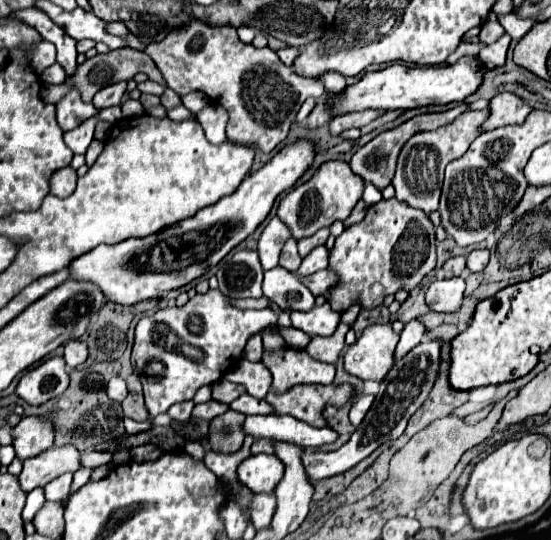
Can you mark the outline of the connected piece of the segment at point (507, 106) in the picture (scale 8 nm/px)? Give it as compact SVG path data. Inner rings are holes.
M501 92L497 94L491 104L491 116L483 124L483 130L499 128L499 126L509 126L509 124L523 124L527 114L533 110L523 98L519 98L513 92Z

